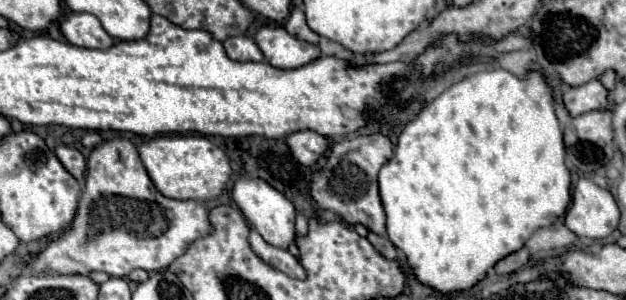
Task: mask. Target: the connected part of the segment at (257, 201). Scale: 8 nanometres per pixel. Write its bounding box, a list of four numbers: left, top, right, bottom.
[232,177,296,249]

